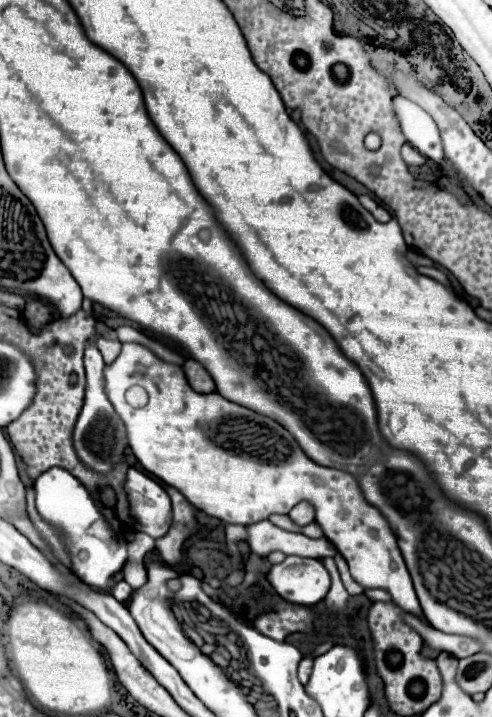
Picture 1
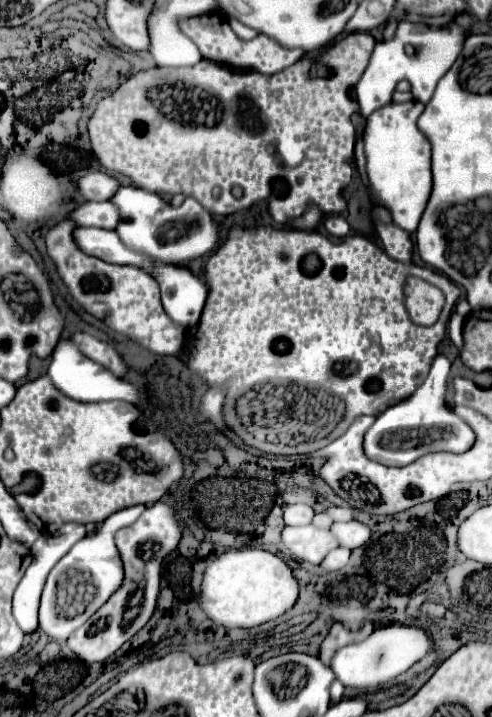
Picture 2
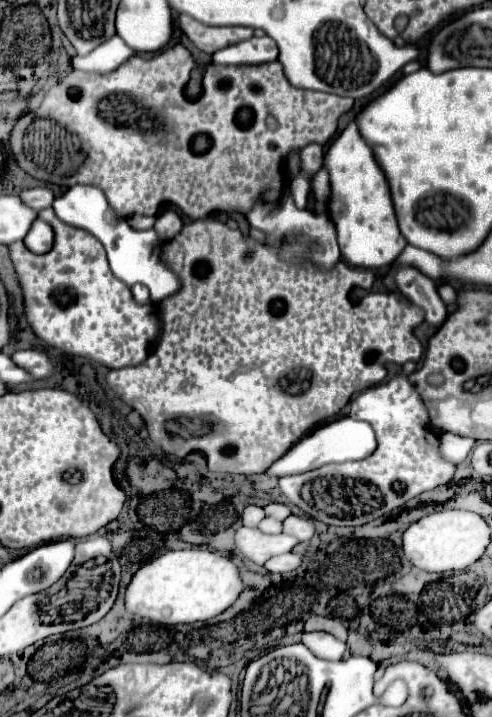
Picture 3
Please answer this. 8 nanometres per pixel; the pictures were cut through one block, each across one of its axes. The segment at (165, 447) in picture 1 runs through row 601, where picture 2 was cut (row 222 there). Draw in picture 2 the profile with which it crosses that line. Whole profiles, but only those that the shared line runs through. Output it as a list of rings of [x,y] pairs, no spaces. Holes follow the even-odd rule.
[[[416,100],[402,104],[390,102],[374,110],[366,118],[364,126],[366,174],[370,180],[372,194],[376,196],[378,204],[390,212],[392,222],[396,226],[402,226],[406,232],[416,230],[432,190],[430,142],[416,126],[416,120],[422,114],[422,110],[424,110],[422,102]]]

